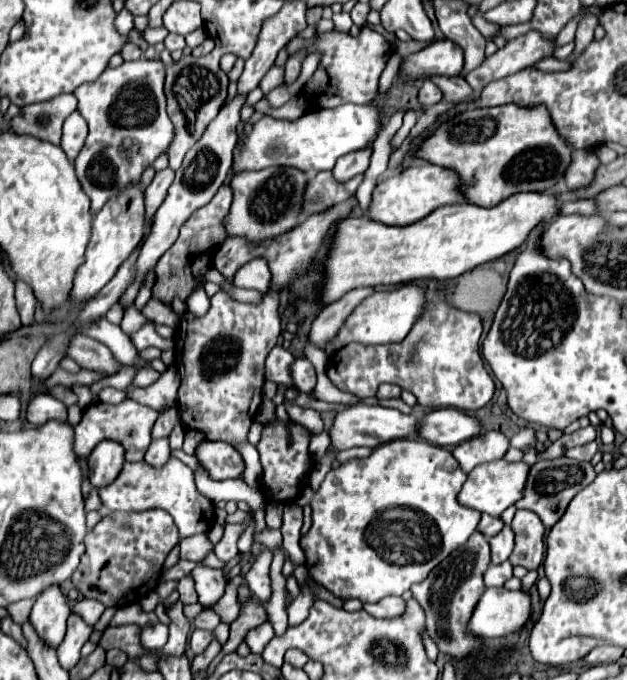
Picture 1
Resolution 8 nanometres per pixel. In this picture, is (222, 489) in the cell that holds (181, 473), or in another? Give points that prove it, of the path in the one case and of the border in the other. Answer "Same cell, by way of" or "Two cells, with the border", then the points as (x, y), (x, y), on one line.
Two cells, with the border (194, 469), (194, 483), (196, 484), (197, 490), (201, 492), (201, 494), (204, 494), (207, 498), (209, 498), (209, 500), (212, 500), (215, 504)

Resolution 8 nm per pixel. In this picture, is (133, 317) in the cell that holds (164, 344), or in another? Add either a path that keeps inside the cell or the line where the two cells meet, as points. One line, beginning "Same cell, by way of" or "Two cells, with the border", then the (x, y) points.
Two cells, with the border (128, 335), (139, 330), (148, 319)

